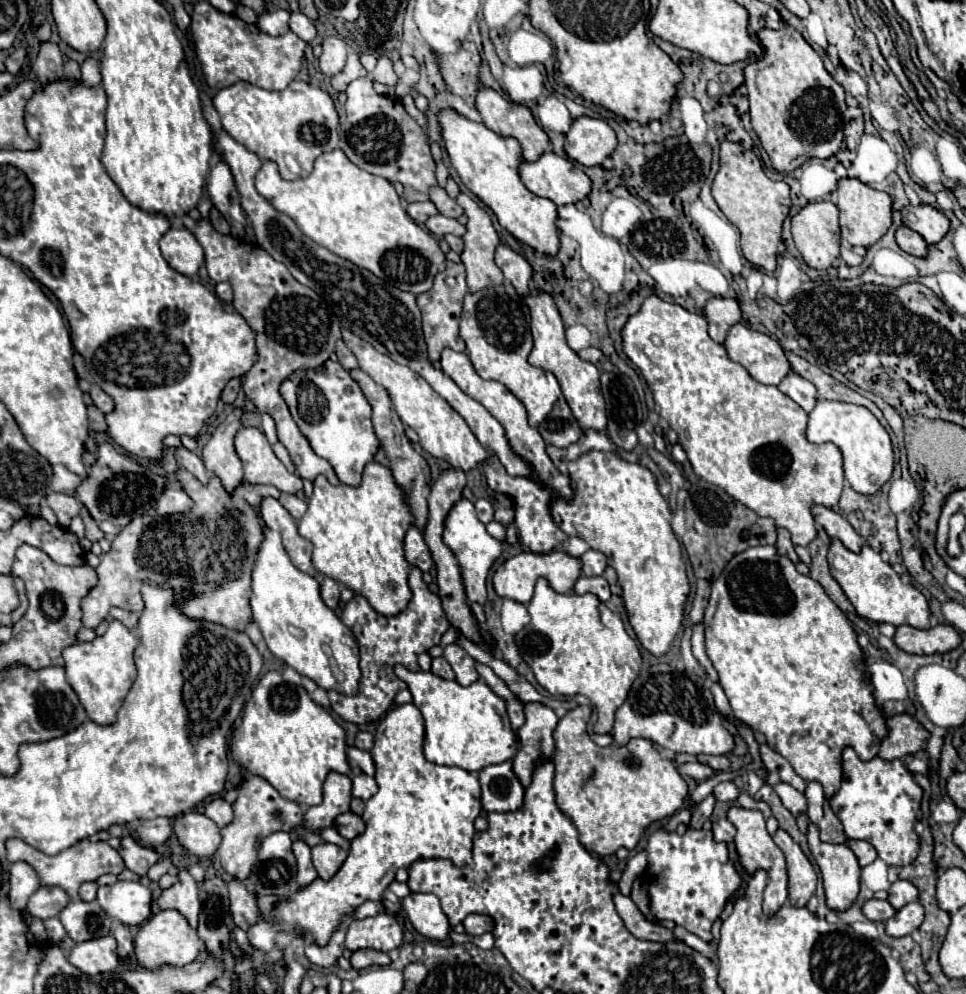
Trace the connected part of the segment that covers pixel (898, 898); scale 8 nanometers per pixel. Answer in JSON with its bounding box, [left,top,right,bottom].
[888,880,918,910]

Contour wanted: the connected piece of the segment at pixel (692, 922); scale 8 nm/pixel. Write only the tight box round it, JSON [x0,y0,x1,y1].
[648,826,742,942]

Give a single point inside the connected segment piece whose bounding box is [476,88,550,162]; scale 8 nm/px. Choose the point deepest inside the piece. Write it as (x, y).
(509, 119)

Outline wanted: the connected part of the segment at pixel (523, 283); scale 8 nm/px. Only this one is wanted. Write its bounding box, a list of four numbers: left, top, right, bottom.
[496,246,532,298]

